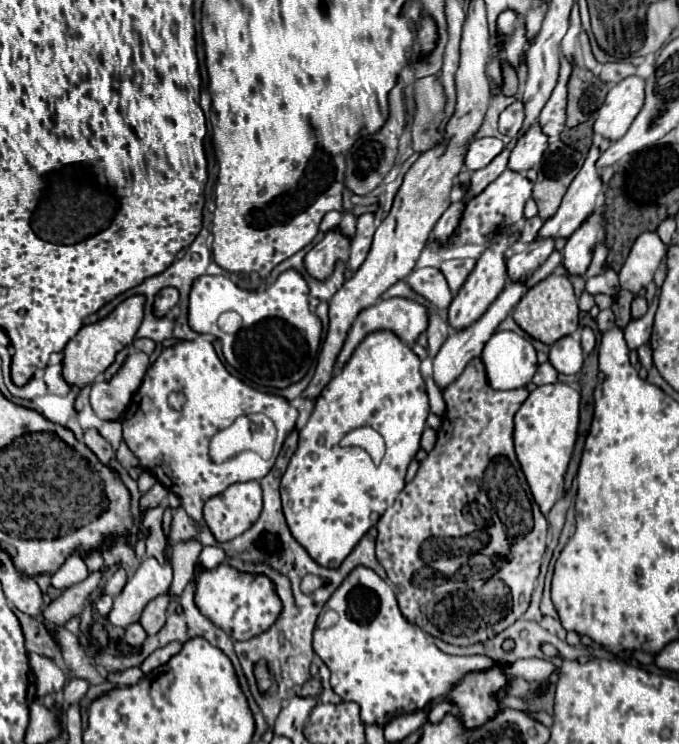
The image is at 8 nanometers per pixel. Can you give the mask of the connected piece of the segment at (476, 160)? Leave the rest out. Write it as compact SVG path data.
M473 138L467 146L467 154L465 154L465 166L469 170L479 170L483 166L487 166L501 150L503 150L503 142L497 138Z

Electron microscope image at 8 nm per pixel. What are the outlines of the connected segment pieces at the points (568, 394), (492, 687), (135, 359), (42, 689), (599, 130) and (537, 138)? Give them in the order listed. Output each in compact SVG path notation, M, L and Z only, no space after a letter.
M555 382L537 386L515 414L513 444L521 470L539 510L547 514L563 496L563 476L571 458L579 426L579 392L569 384Z
M491 670L491 674L467 674L463 682L449 694L449 698L459 706L459 716L467 728L481 726L501 708L495 700L495 694L503 690L507 678L499 674L499 670Z
M131 352L119 372L109 382L95 382L91 388L91 408L101 420L119 420L141 386L149 368L149 356Z
M29 652L29 664L37 680L37 698L63 690L65 674L57 668L57 664L51 658Z
M629 76L615 84L599 108L599 116L593 124L593 132L615 142L619 140L635 120L643 106L643 80Z
M535 124L527 134L523 134L523 138L519 138L515 150L511 152L507 168L513 172L527 172L541 162L545 150L547 150L547 136L541 132L539 124Z

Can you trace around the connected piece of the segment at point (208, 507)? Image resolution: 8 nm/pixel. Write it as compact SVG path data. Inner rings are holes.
M257 480L231 484L223 494L209 498L203 508L205 524L217 542L229 542L251 528L263 508Z

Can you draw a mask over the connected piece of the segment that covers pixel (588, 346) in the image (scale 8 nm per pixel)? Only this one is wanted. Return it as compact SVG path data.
M587 326L581 328L581 346L583 346L585 354L591 354L593 348L595 348L595 332Z

